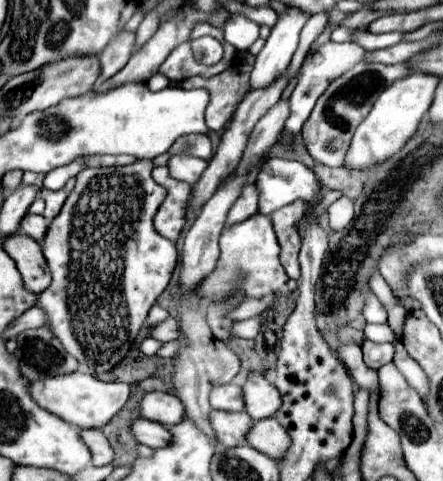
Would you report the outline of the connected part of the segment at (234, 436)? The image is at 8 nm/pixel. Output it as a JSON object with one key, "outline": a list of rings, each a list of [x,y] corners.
{"outline":[[[214,410],[210,420],[212,420],[212,428],[214,428],[218,440],[226,448],[236,448],[240,444],[248,444],[246,442],[246,434],[252,428],[254,420],[246,412]]]}

